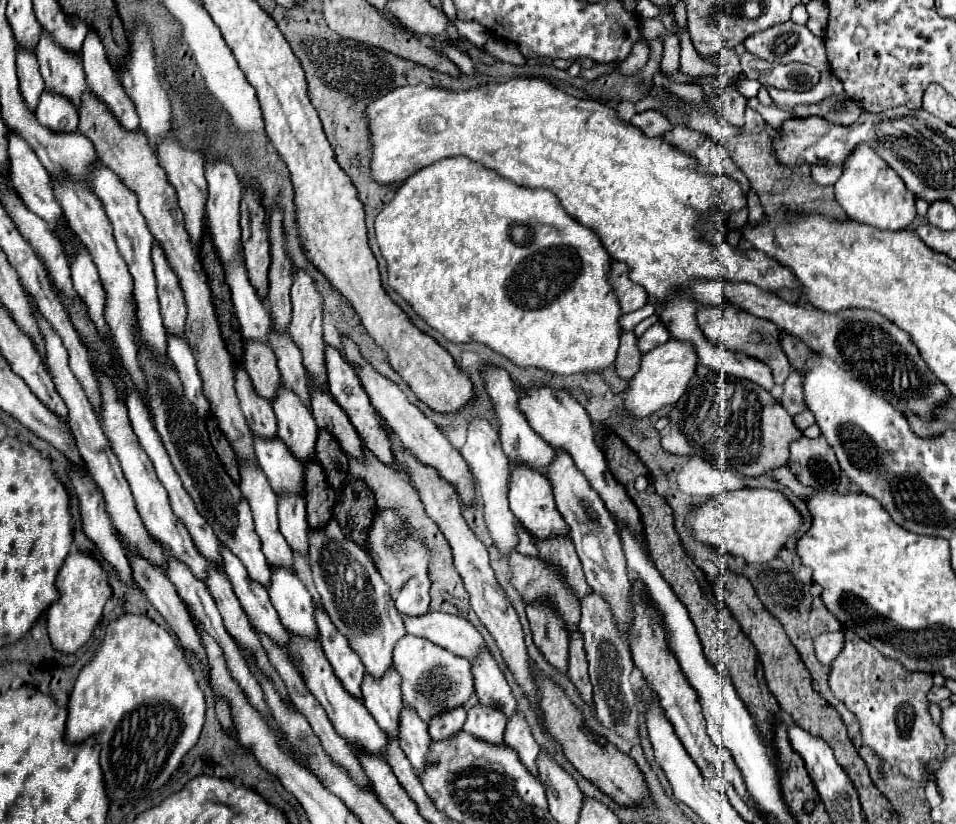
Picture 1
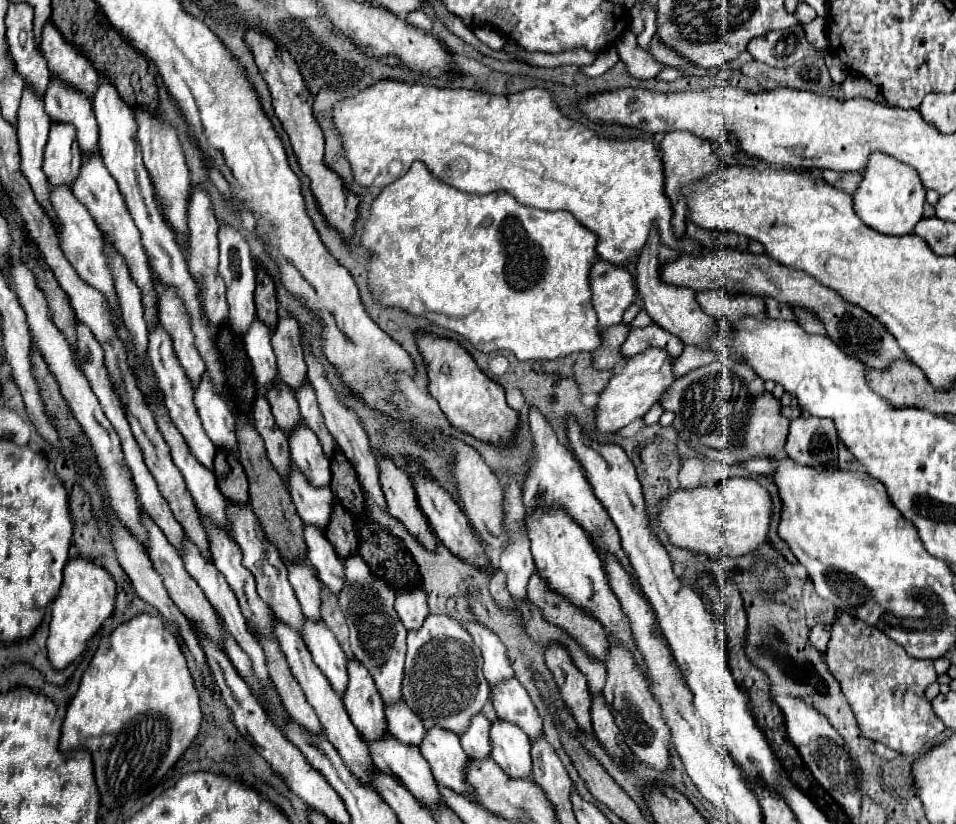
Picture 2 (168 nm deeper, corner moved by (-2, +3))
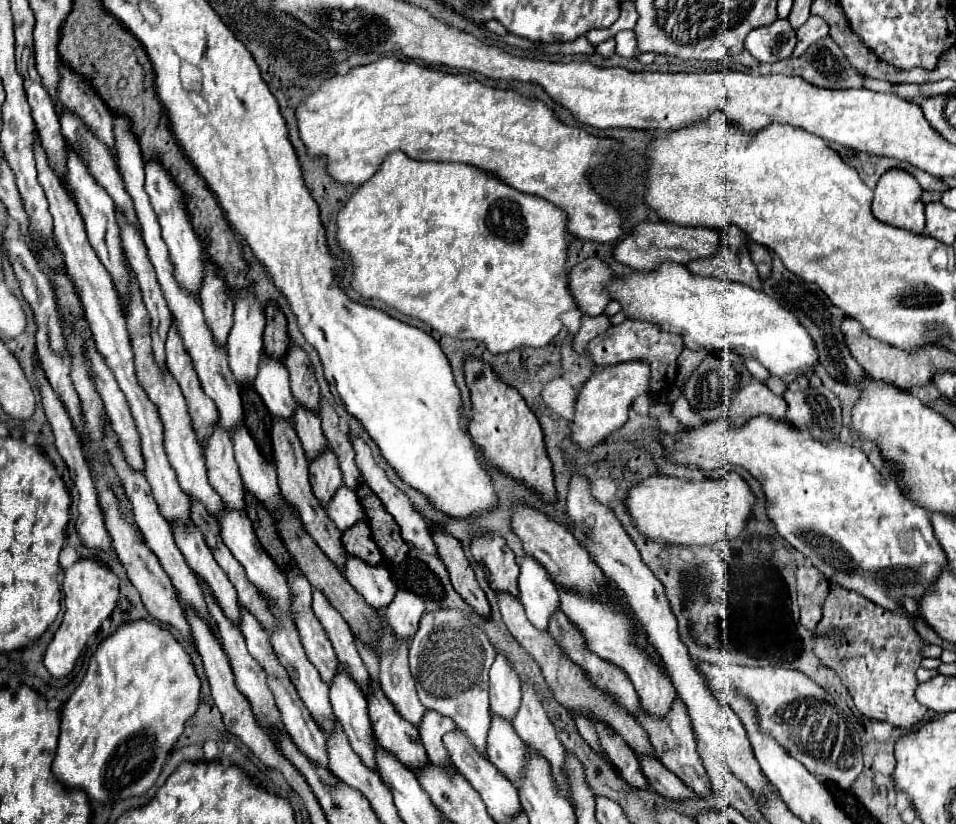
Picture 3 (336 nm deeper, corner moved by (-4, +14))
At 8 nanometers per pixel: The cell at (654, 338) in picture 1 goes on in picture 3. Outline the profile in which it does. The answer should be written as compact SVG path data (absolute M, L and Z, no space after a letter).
M624 320L618 326L610 326L606 334L600 334L590 342L588 346L588 356L598 364L618 364L624 360L648 360L650 368L654 372L654 380L650 382L650 392L658 394L664 392L676 382L676 358L684 350L684 340L678 334L664 332L658 324L646 322L646 320Z

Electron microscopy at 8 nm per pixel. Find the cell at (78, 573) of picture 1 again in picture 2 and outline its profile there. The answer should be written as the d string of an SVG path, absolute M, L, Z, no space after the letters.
M82 557L72 559L64 567L64 581L52 605L52 623L48 637L48 661L56 671L66 669L86 647L86 641L112 615L116 599L116 583L104 567Z

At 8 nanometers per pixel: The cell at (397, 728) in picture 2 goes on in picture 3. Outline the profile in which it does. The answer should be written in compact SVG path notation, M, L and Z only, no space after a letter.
M426 710L426 714L422 716L422 722L416 726L420 732L420 740L426 748L426 754L430 758L432 764L450 764L448 754L444 750L442 744L442 736L450 730L456 728L454 722L450 722L450 718L434 712L434 710Z

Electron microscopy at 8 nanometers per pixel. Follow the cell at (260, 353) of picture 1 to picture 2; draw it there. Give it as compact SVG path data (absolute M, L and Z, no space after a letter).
M276 383L272 389L266 391L266 399L272 405L272 415L276 419L276 425L284 433L292 433L292 429L296 429L302 423L300 409L296 405L296 395L292 389L288 389L288 385Z

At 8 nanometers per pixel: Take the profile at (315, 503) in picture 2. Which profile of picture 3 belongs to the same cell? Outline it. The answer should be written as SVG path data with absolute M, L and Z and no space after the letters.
M340 486L334 496L328 500L328 504L324 506L326 510L326 516L334 522L334 526L338 530L346 530L350 528L354 522L358 520L366 520L364 516L364 510L360 506L360 500L356 496L354 490L346 488L346 486Z

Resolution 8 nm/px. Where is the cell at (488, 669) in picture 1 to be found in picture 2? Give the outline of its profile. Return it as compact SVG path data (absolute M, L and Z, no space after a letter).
M518 679L496 685L490 693L490 701L498 717L502 721L518 725L530 737L530 741L542 735L542 717Z

